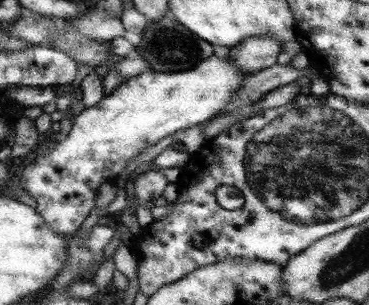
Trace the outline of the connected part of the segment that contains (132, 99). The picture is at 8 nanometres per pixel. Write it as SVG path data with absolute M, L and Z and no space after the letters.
M214 55L185 72L158 73L148 70L142 75L124 80L113 93L105 96L94 107L74 109L71 114L73 128L69 135L60 136L61 141L55 148L43 156L38 156L31 165L25 167L21 181L17 184L33 197L37 204L37 214L45 219L45 223L55 233L72 237L95 208L95 190L99 189L105 180L116 180L117 177L120 183L124 182L124 169L141 150L151 148L176 132L211 120L230 105L236 90L242 87L248 75L236 69L229 56L221 59Z

